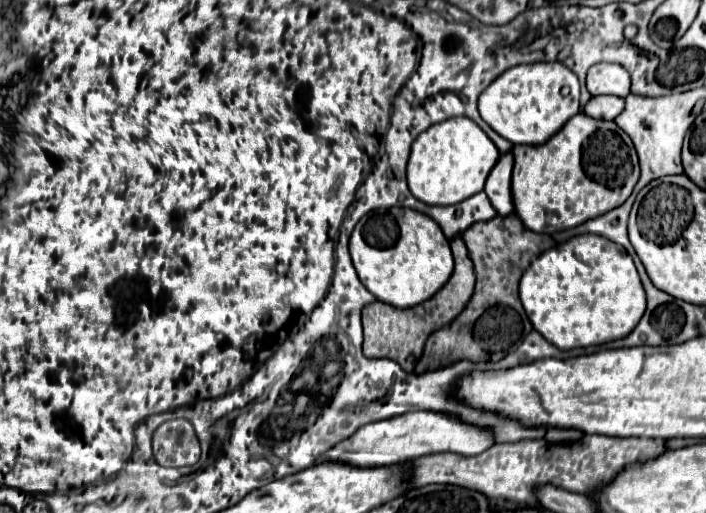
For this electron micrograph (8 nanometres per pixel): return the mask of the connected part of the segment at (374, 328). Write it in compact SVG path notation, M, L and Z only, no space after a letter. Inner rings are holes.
M461 235L451 239L451 249L455 257L455 271L451 279L443 285L443 289L439 289L433 299L427 299L427 303L409 309L395 309L387 303L375 301L363 307L363 333L365 333L363 355L367 359L391 359L399 363L403 371L411 373L423 355L423 347L429 335L441 327L447 327L465 309L475 291L475 271Z

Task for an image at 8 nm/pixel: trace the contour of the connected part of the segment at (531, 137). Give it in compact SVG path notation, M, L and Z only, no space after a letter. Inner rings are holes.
M559 61L517 65L499 75L479 95L479 113L483 121L507 141L515 145L541 145L579 113L577 75ZM563 87L569 87L569 95L561 95Z

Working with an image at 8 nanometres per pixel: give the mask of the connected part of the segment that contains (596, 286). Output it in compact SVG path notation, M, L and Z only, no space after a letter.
M577 235L539 255L523 273L519 295L533 327L559 349L589 347L613 339L623 339L635 329L645 311L645 289L641 285L633 259L623 247L599 235Z

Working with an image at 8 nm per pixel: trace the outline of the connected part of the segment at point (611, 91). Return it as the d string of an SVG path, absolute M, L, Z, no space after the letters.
M599 63L587 71L587 89L593 97L597 95L629 95L629 73L621 65Z

